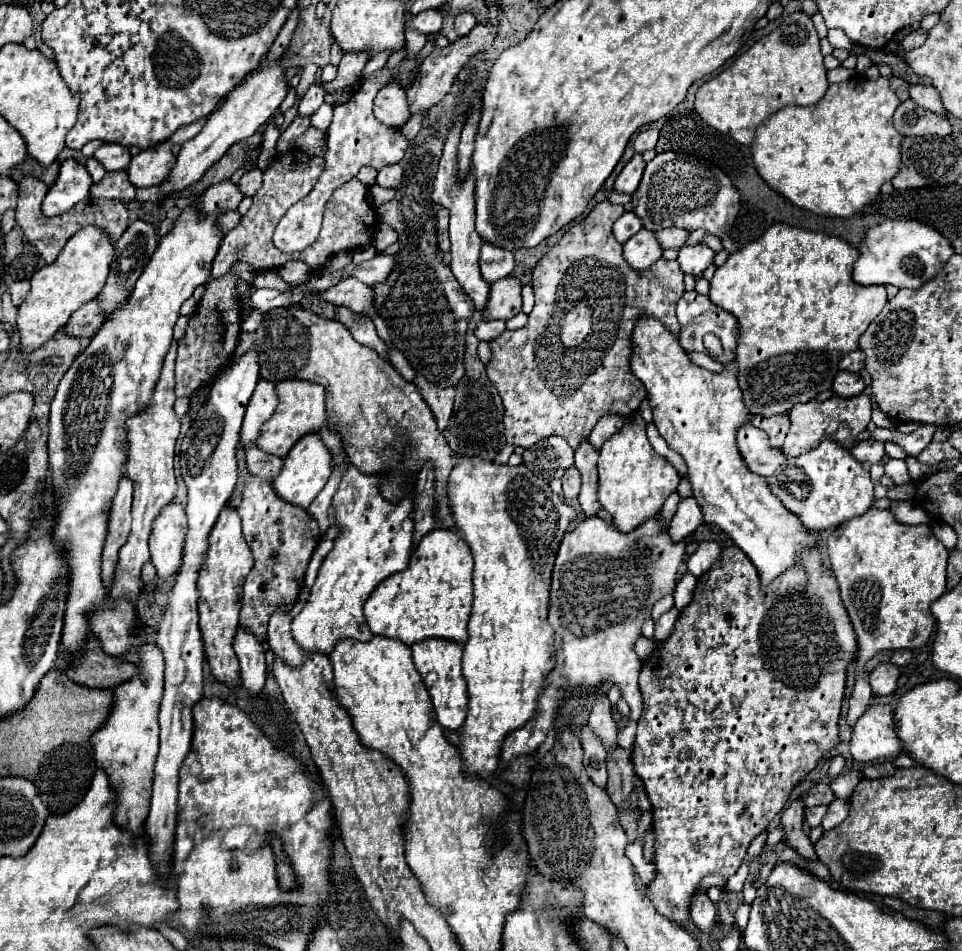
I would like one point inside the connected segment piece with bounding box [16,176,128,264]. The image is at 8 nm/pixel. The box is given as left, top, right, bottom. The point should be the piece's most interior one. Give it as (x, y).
(48, 235)

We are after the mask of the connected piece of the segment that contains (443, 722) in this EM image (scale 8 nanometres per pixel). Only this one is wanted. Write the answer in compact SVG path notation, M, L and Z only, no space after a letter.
M426 638L412 644L412 658L422 674L422 680L430 692L436 720L444 730L458 730L464 724L466 712L468 712L468 692L466 692L466 680L460 670L462 660L462 644L450 642L444 638Z

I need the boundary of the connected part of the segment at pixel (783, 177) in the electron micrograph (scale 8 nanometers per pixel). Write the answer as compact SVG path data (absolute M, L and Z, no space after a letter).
M852 78L842 84L830 84L818 104L806 108L786 106L758 128L750 146L754 166L766 184L792 204L830 218L850 218L872 204L880 196L880 188L900 172L904 136L892 126L898 104L900 100L886 78Z

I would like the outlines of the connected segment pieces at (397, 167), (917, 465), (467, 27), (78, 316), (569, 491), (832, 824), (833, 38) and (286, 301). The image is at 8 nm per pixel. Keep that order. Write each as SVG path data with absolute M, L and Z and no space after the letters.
M390 164L390 166L386 166L386 168L382 168L382 170L378 172L376 182L378 182L378 186L392 188L392 186L398 186L398 184L400 184L402 176L404 176L402 164Z
M906 456L906 460L904 460L904 462L908 464L908 472L910 472L912 482L918 482L918 480L926 478L928 474L932 474L932 470L930 470L928 466L924 466L922 462L918 462L918 460L916 460L916 458L912 458L912 456Z
M462 14L462 16L456 16L456 20L454 20L454 32L458 34L458 36L466 36L472 28L476 26L476 20L474 20L474 16L470 16L470 14Z
M90 300L86 302L82 308L78 308L78 312L74 312L74 316L70 316L70 324L66 324L66 332L72 336L80 336L80 338L92 338L94 332L98 332L98 328L102 326L102 308L100 308L100 300Z
M570 466L562 476L562 496L564 500L574 500L580 492L580 472L576 466Z
M836 798L836 800L830 804L830 812L826 814L826 820L822 822L822 828L824 828L824 830L836 828L842 820L846 820L848 814L850 814L850 802Z
M828 30L828 40L832 44L832 48L844 48L848 50L848 54L854 54L854 44L848 40L848 36L842 30Z
M258 288L258 290L252 290L252 294L250 294L250 306L252 306L252 310L268 312L268 310L278 308L278 306L298 304L302 298L304 298L304 292L302 290L294 290L290 294L280 294L278 290Z

